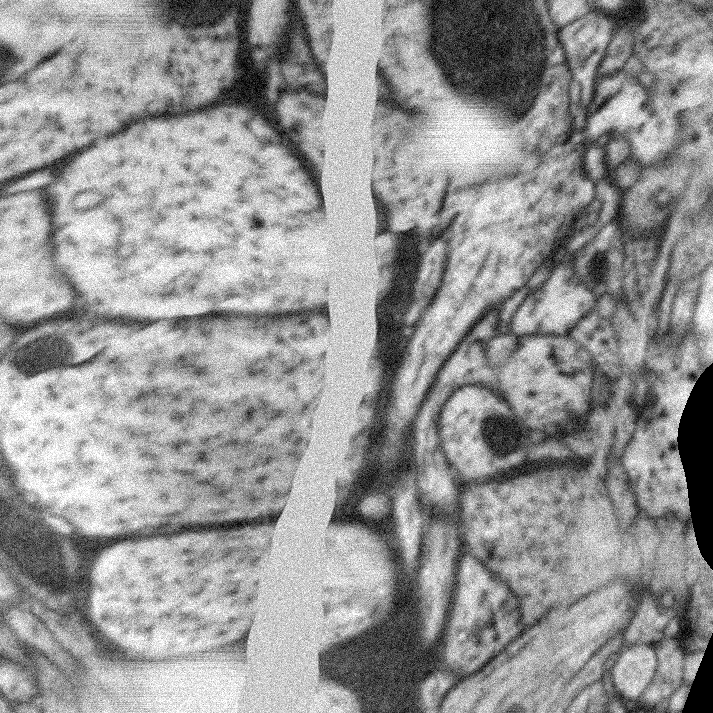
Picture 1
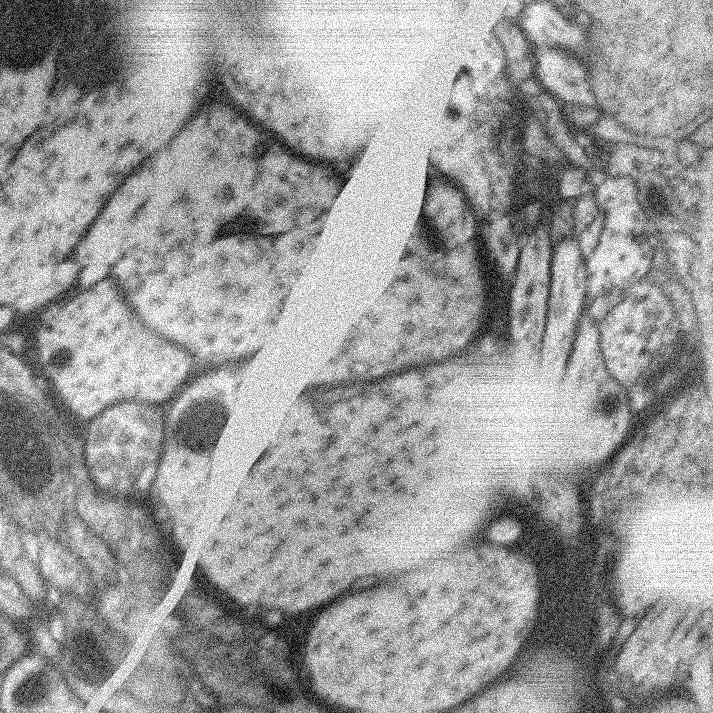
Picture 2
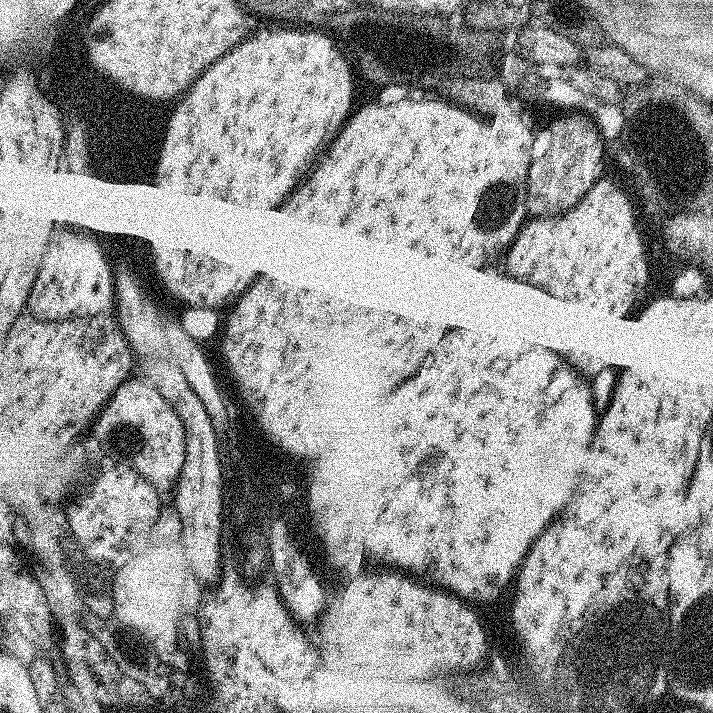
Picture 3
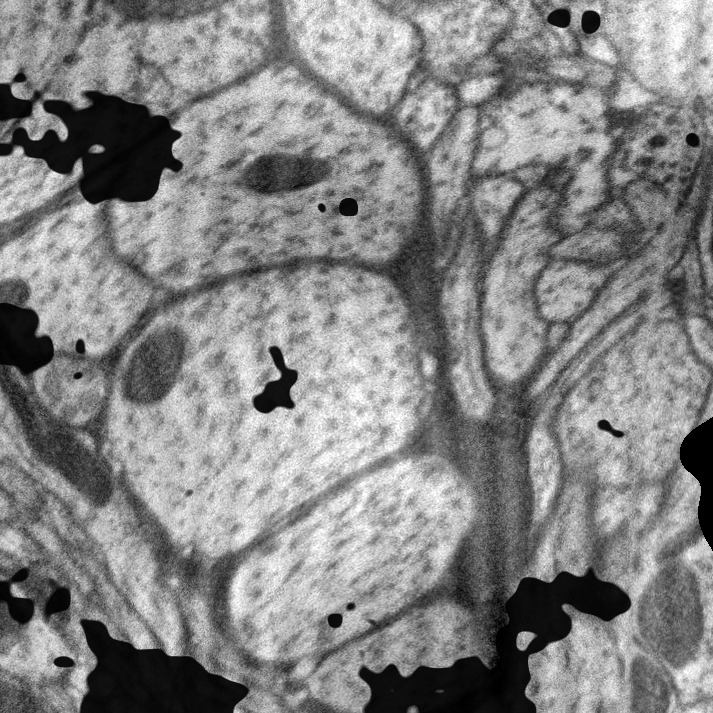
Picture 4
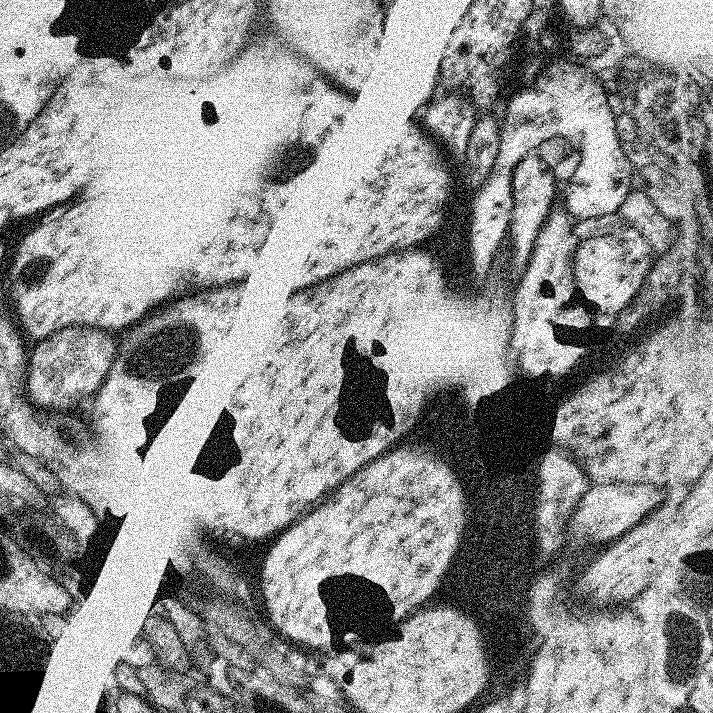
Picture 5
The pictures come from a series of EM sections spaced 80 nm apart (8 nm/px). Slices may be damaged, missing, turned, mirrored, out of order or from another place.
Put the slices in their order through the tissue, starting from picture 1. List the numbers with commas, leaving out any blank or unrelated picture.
1, 3, 2, 5, 4

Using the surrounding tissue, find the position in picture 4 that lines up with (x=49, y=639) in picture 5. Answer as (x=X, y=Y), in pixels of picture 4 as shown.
(x=33, y=694)

